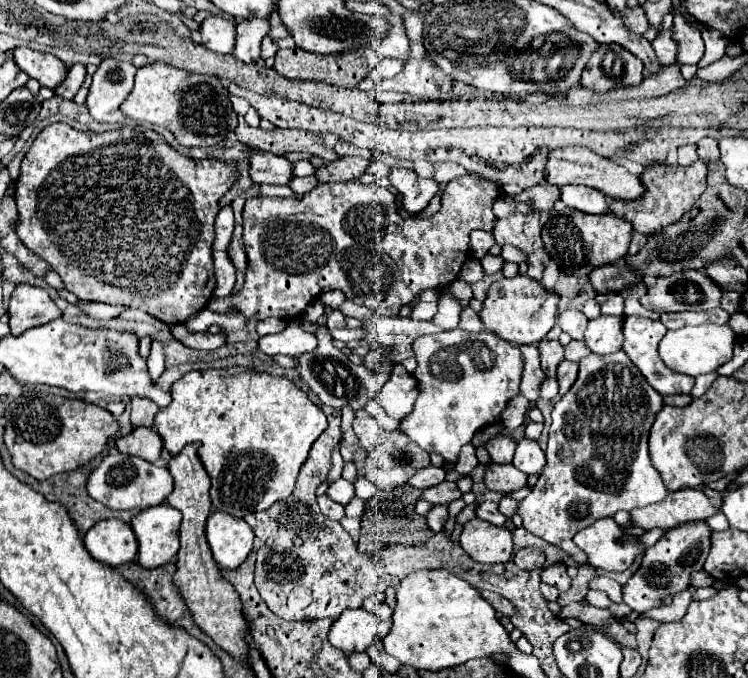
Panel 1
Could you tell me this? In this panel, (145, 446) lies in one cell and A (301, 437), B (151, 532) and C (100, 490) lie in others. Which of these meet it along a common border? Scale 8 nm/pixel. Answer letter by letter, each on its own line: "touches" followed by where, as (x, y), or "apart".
A: touches (160, 435)
B: apart
C: touches (134, 455)

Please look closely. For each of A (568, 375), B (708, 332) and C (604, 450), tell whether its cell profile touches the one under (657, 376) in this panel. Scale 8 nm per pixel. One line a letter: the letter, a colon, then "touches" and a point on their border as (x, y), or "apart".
A: apart
B: touches (666, 364)
C: touches (641, 373)

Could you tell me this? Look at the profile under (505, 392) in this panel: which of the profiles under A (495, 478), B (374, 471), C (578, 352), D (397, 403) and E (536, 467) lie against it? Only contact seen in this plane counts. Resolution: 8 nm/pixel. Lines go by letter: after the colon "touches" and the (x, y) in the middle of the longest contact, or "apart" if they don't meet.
A: apart
B: touches (412, 441)
C: apart
D: touches (416, 398)
E: apart

